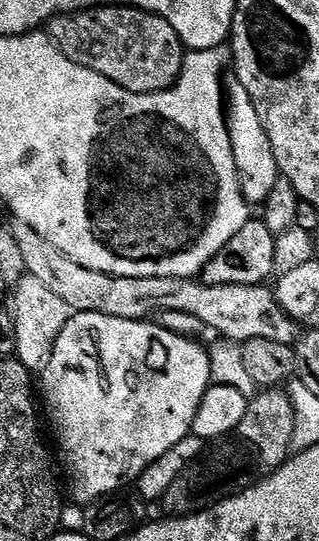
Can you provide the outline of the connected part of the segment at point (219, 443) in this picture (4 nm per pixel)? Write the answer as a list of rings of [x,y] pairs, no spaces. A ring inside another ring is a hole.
[[[263,388],[256,394],[259,395],[248,401],[241,424],[237,424],[231,434],[208,441],[203,454],[197,456],[197,460],[193,460],[189,468],[177,476],[177,480],[173,480],[169,492],[165,492],[161,499],[164,515],[184,518],[187,514],[196,514],[198,510],[207,510],[221,500],[256,486],[283,467],[291,454],[295,423],[291,398],[283,388]]]

